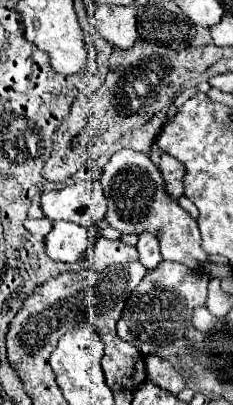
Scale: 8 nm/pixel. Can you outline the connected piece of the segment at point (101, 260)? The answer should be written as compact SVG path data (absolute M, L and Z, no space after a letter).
M100 237L94 241L92 249L88 251L88 261L94 271L102 271L114 263L126 263L126 261L136 261L138 259L138 249L124 245L122 241L110 241Z

